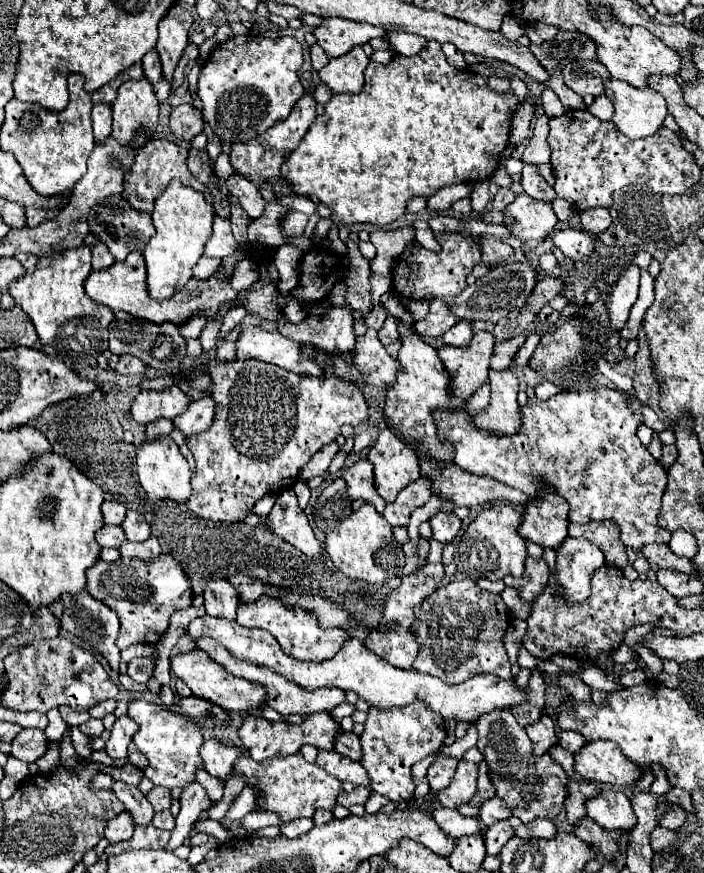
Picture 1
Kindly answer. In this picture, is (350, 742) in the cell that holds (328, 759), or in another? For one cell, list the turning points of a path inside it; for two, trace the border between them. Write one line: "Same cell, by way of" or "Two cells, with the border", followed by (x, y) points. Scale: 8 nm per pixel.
Two cells, with the border (334, 749), (336, 750), (336, 752), (339, 752), (342, 756), (347, 756), (350, 760), (361, 761)

